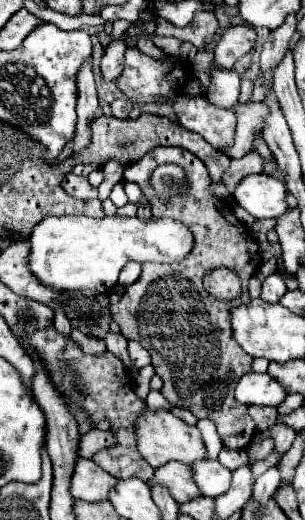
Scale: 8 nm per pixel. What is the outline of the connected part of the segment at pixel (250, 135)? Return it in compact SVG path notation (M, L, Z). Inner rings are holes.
M247 101L247 103L237 103L233 111L237 115L237 129L231 145L227 145L223 153L227 153L231 159L241 159L243 155L255 151L253 145L263 131L263 113L267 113L267 105L263 105L263 101L259 103Z

